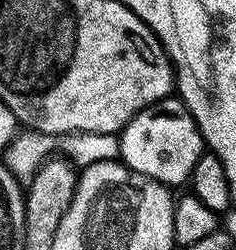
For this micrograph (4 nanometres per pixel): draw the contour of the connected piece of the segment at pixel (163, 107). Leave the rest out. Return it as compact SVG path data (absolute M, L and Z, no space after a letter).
M173 96L143 110L128 123L120 136L121 161L133 174L153 179L169 188L184 187L206 152L204 137L193 116L179 97Z

